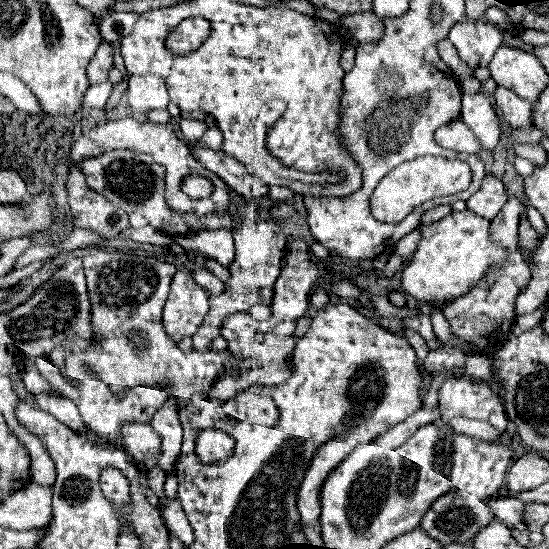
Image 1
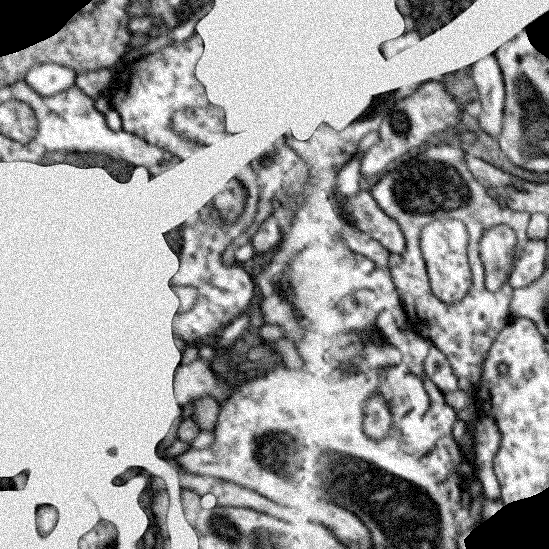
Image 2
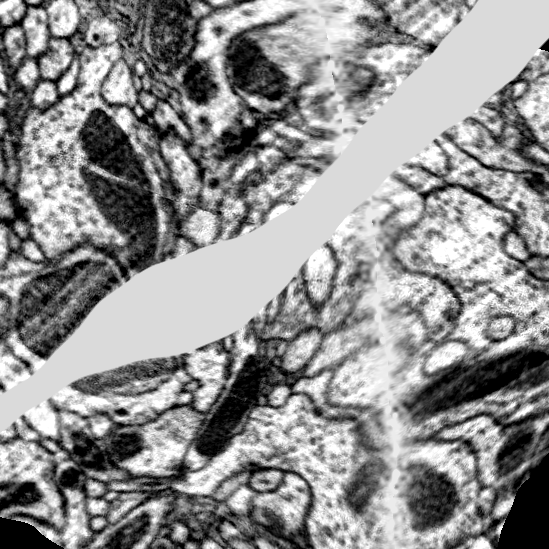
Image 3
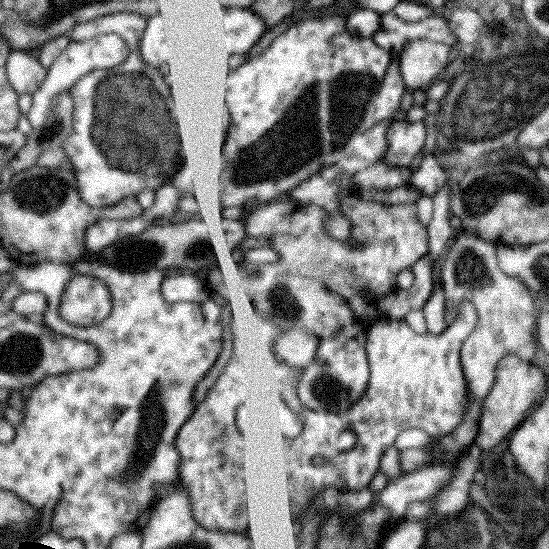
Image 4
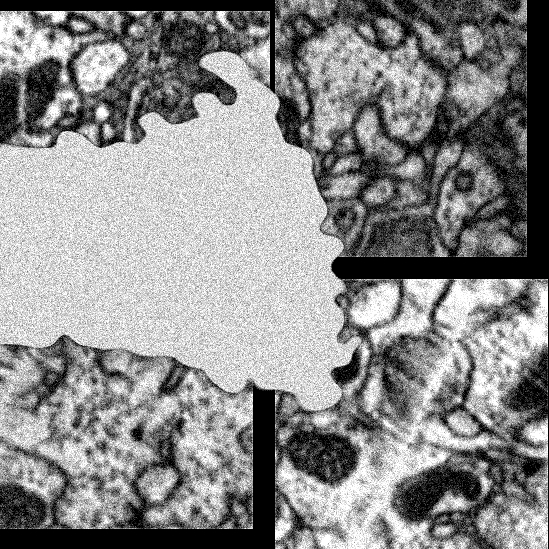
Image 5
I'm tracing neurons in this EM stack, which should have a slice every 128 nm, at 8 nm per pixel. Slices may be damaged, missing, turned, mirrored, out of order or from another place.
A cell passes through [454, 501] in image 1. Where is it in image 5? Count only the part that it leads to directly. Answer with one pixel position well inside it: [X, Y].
[12, 499]

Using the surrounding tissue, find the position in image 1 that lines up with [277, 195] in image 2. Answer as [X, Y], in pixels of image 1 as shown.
[242, 170]

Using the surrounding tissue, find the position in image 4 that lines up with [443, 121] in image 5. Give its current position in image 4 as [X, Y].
[494, 415]

